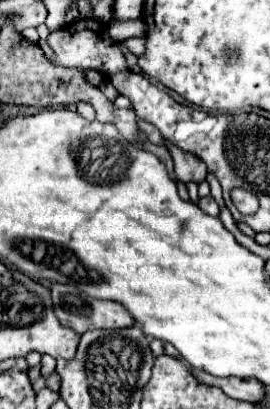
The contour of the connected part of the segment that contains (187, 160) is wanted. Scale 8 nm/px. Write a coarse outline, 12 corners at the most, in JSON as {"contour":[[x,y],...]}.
{"contour":[[165,141],[179,181],[201,183],[207,167],[199,157]]}

